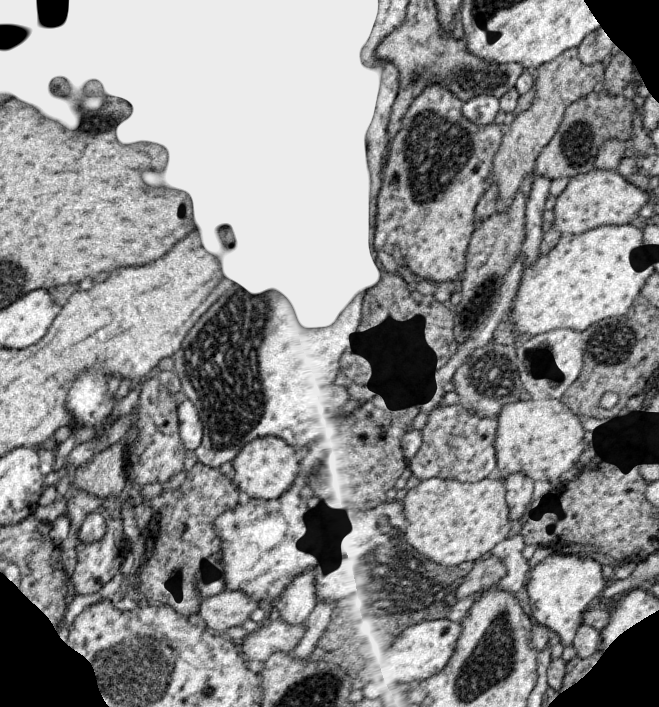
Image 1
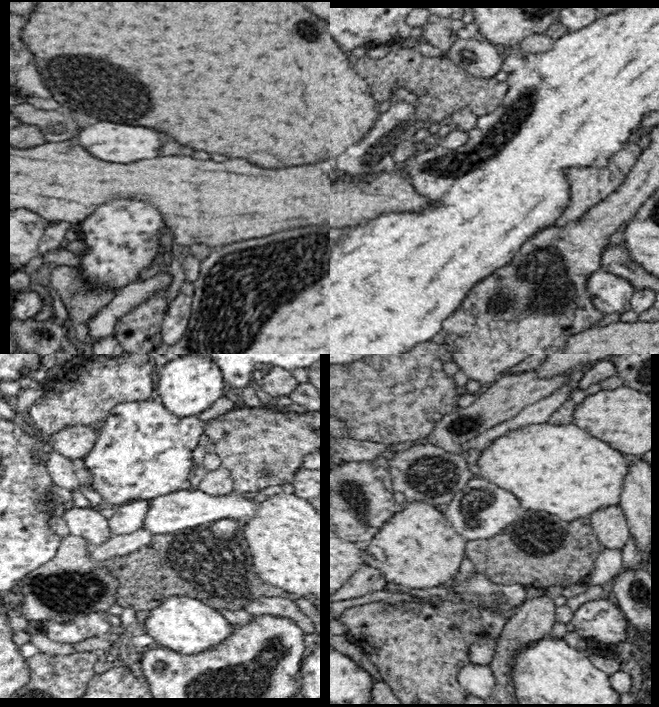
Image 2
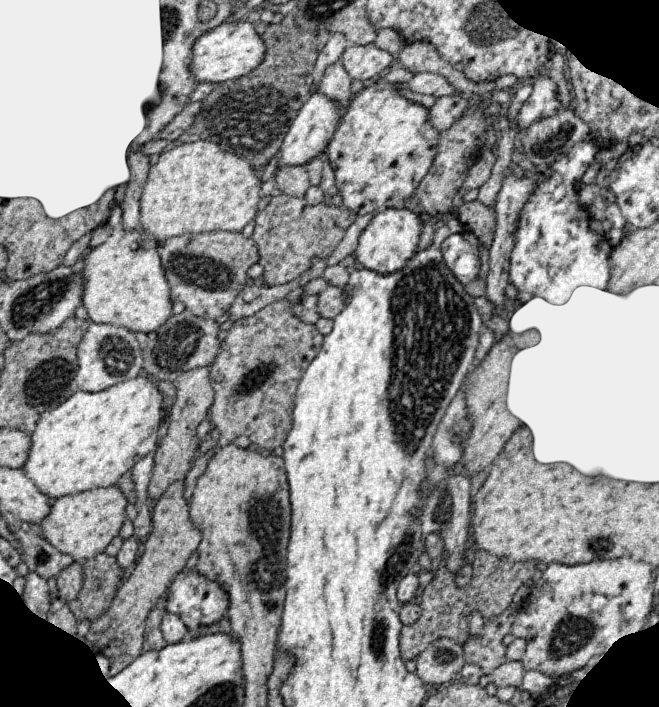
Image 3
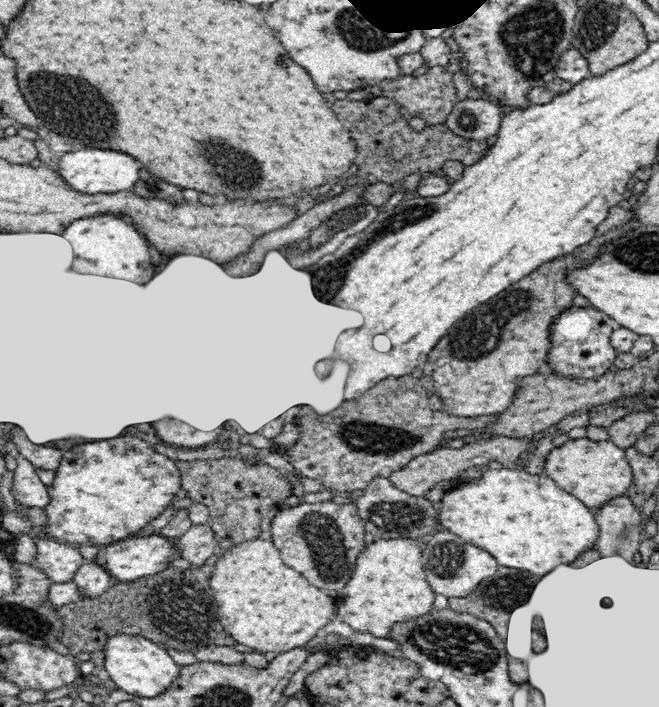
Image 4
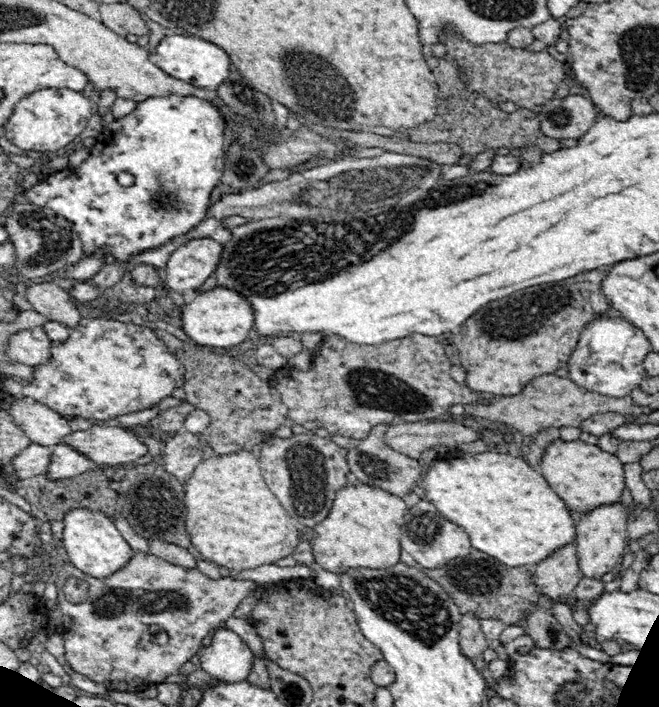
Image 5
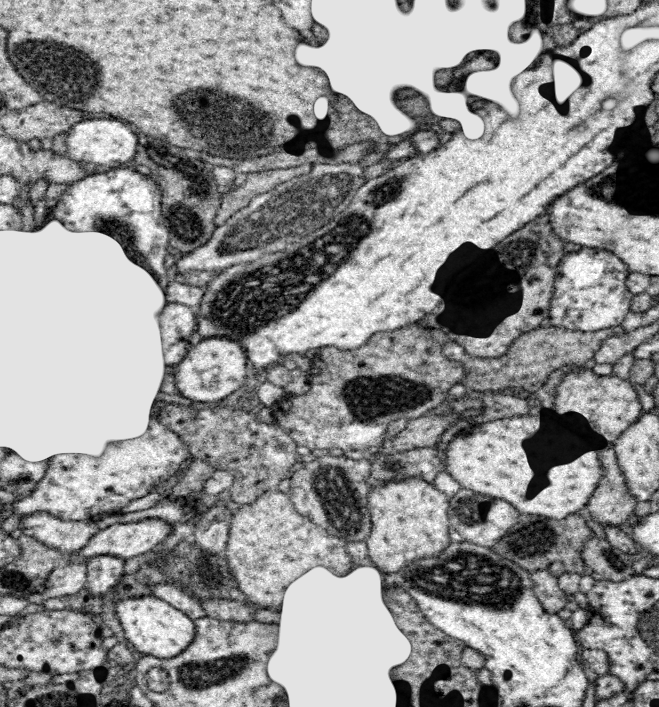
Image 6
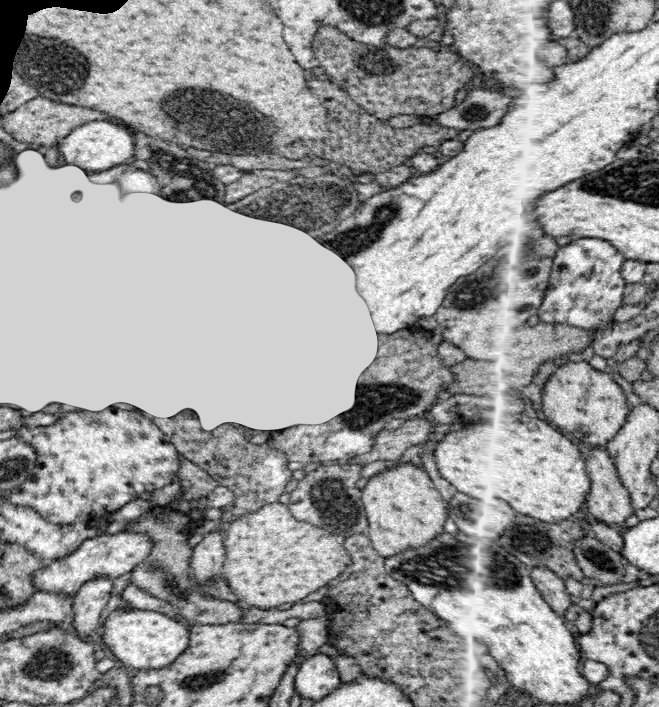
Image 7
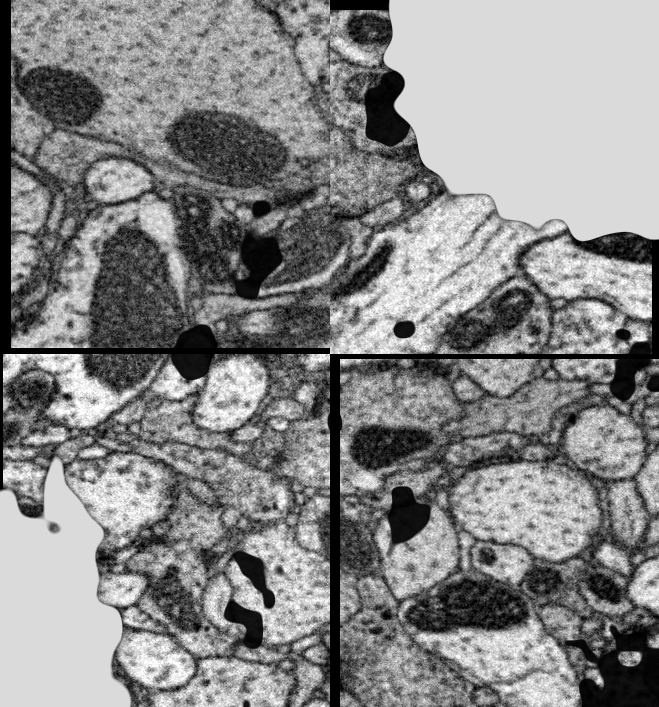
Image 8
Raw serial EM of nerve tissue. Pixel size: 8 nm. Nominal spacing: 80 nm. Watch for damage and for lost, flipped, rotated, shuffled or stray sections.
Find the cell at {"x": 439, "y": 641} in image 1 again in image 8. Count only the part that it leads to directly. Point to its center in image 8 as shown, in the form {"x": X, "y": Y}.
{"x": 155, "y": 660}

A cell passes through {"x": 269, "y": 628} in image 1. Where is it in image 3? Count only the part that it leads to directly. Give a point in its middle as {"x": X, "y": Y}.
{"x": 363, "y": 63}

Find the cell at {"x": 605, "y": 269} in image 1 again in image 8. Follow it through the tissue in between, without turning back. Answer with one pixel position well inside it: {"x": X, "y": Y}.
{"x": 549, "y": 509}

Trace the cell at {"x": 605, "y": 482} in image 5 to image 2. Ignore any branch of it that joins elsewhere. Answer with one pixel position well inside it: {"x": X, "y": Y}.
{"x": 626, "y": 419}

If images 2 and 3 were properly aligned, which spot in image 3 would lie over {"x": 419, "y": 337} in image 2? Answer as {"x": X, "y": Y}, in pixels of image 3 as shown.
{"x": 292, "y": 438}

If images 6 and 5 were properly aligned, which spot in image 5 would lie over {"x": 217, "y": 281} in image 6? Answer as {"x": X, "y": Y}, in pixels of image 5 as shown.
{"x": 256, "y": 230}

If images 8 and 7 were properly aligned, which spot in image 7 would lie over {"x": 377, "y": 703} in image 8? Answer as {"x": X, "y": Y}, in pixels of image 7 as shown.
{"x": 365, "y": 650}

